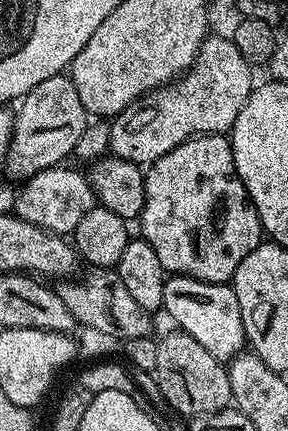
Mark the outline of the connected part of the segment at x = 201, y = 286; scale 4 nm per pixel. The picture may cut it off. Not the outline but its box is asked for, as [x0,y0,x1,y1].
[162,275,247,363]

